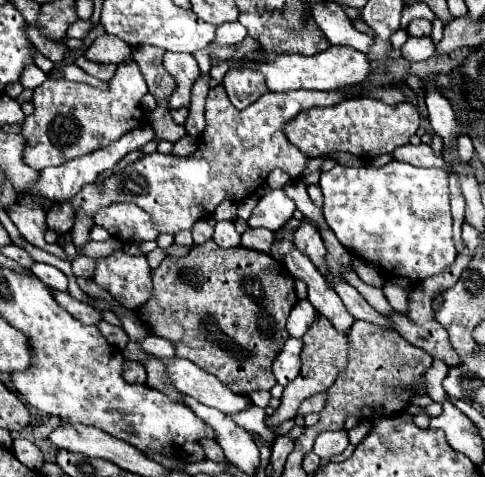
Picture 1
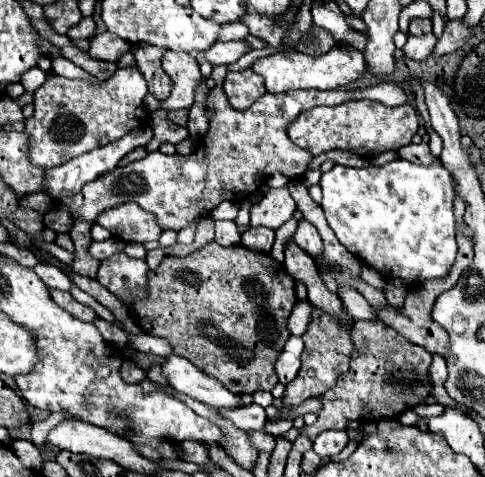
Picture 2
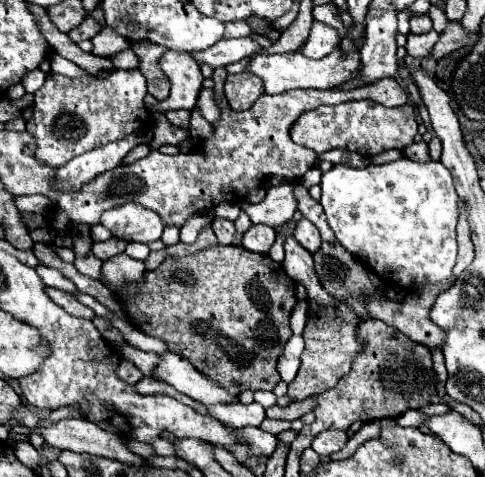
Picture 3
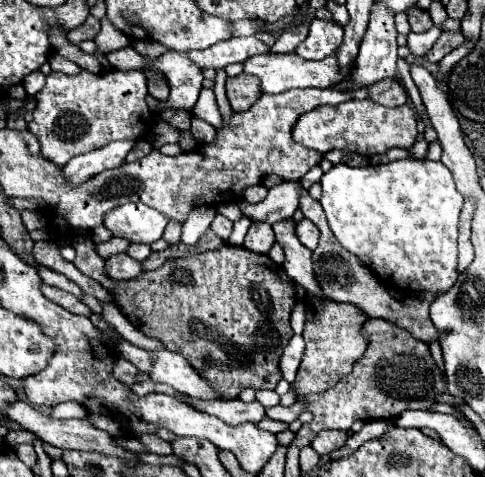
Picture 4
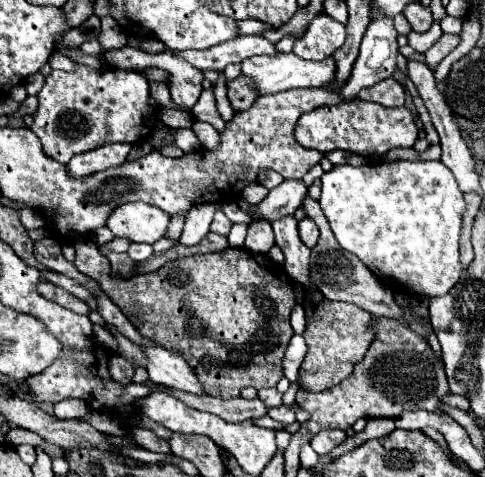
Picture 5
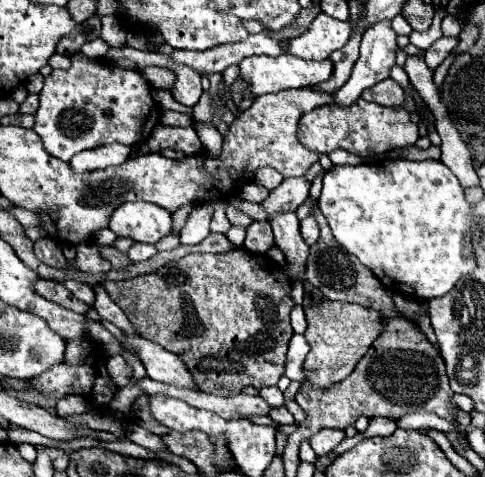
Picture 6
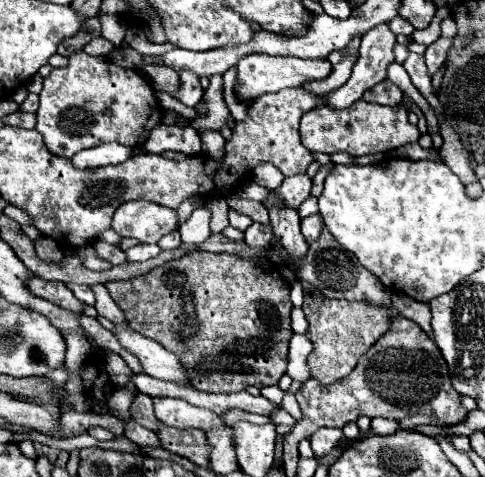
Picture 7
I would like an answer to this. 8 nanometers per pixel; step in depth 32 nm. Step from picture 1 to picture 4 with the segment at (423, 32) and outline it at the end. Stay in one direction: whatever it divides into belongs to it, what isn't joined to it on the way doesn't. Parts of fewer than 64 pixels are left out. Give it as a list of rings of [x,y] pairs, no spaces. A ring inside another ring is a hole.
[[[408,8],[406,12],[408,12],[412,32],[426,32],[426,30],[432,28],[432,20],[430,20],[428,12],[422,12],[422,10],[416,10],[416,8]]]

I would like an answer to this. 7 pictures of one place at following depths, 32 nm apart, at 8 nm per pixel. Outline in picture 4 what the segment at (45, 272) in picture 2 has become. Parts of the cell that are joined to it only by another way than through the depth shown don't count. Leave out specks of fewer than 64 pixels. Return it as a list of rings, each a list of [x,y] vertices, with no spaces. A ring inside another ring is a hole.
[[[38,266],[38,274],[40,274],[42,282],[48,284],[48,286],[56,286],[56,288],[60,288],[60,290],[64,290],[64,292],[74,294],[74,296],[82,296],[82,294],[84,294],[72,280],[68,280],[64,274],[60,274],[60,272],[56,272],[56,270]]]

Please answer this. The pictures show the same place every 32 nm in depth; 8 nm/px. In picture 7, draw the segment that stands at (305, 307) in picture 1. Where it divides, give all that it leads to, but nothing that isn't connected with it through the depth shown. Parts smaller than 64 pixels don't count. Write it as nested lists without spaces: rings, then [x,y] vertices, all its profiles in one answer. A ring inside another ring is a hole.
[[[292,308],[292,330],[296,334],[304,334],[308,330],[308,322],[304,318],[302,308]]]

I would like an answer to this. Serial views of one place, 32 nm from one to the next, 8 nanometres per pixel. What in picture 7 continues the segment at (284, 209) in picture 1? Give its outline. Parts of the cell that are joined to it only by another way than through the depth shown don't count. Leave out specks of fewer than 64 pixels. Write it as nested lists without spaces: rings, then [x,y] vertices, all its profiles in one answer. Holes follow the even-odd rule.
[[[306,174],[284,178],[280,188],[276,188],[276,192],[274,192],[276,194],[274,206],[298,208],[310,196],[310,188],[312,188],[312,180]]]

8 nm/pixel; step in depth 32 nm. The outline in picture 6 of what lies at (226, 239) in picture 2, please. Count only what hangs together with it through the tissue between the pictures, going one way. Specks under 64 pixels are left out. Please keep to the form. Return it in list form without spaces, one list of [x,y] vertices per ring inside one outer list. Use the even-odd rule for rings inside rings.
[[[212,202],[212,204],[214,204],[214,218],[212,218],[212,224],[210,224],[210,232],[226,234],[232,224],[230,224],[230,220],[226,218],[224,202]]]

